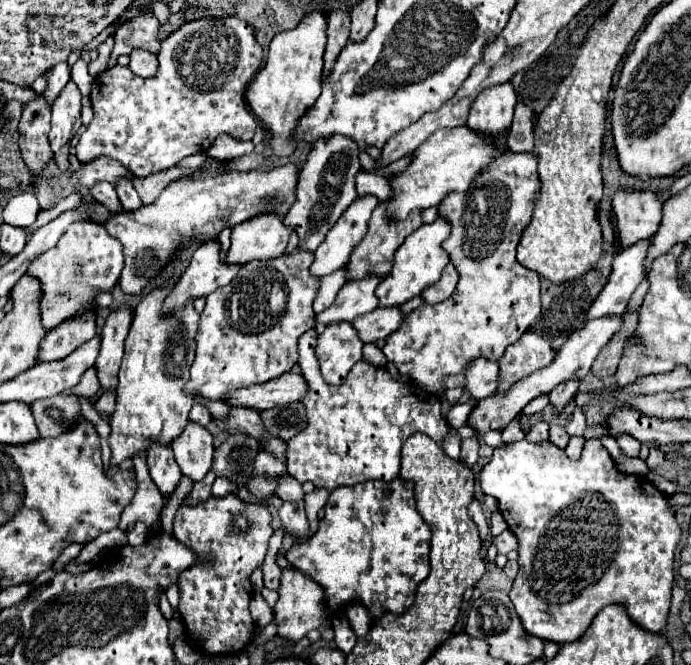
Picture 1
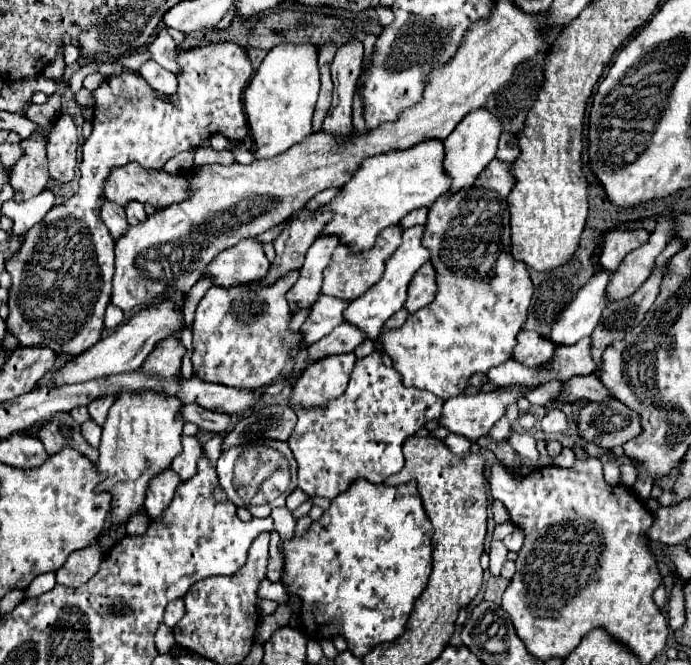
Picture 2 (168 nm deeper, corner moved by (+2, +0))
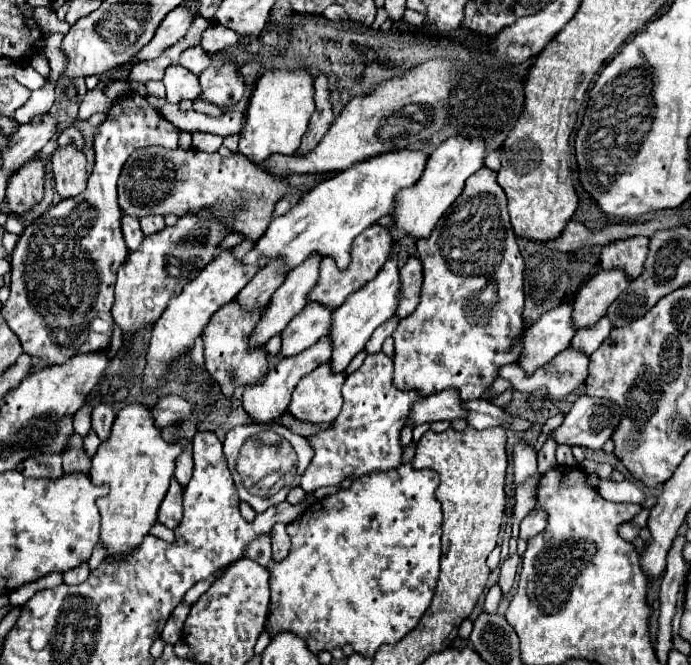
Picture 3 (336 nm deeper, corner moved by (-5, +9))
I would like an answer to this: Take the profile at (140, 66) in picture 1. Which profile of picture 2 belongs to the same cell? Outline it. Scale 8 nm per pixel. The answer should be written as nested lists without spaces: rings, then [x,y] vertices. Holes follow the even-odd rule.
[[[146,61],[142,67],[140,67],[140,71],[138,71],[146,81],[148,81],[148,85],[152,85],[156,91],[160,91],[160,93],[166,93],[166,95],[172,95],[172,93],[176,93],[176,77],[170,73],[170,71],[166,71],[164,67],[160,67],[160,65],[156,65],[156,61]]]

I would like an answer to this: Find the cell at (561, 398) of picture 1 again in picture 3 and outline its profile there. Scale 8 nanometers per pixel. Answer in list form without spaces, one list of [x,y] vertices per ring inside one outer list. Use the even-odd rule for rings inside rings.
[[[547,440],[547,442],[543,444],[543,448],[541,448],[539,456],[537,456],[539,474],[547,472],[547,468],[553,468],[553,466],[557,464],[557,460],[555,460],[555,448],[557,448],[557,444],[555,444],[553,440]]]

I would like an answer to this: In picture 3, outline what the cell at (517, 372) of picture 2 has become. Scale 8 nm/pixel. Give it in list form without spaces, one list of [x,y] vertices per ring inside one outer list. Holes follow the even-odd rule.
[[[603,316],[593,328],[579,330],[579,332],[573,336],[571,346],[583,350],[585,354],[593,354],[593,352],[601,346],[601,342],[609,336],[611,328],[613,328],[613,326],[611,326],[611,320],[607,320],[607,316]]]

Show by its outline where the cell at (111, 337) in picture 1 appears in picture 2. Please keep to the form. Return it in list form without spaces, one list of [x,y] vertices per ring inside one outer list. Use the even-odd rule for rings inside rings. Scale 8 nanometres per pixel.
[[[98,397],[94,403],[88,405],[88,413],[90,413],[90,417],[92,417],[96,423],[102,425],[102,423],[106,421],[108,409],[110,409],[110,405],[114,403],[114,399],[116,399],[116,397]]]

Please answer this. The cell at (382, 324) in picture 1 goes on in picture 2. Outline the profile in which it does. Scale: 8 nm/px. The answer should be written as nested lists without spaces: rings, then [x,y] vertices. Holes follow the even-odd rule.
[[[342,323],[328,337],[322,337],[320,341],[310,345],[308,363],[316,361],[320,357],[326,357],[326,355],[354,351],[356,345],[360,345],[364,339],[366,337],[364,337],[362,329],[356,329],[356,325],[352,325],[352,323]]]

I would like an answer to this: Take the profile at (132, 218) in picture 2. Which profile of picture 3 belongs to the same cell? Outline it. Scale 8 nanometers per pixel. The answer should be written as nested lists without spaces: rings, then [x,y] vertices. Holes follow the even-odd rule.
[[[145,216],[145,218],[141,218],[141,228],[143,228],[145,236],[151,236],[155,232],[161,232],[165,228],[163,216]]]

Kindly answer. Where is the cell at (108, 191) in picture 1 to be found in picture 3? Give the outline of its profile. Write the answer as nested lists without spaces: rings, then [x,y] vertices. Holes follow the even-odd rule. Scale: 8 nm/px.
[[[123,216],[123,234],[125,234],[125,242],[127,242],[129,252],[139,248],[139,244],[143,242],[143,232],[141,232],[141,226],[139,226],[137,218]]]

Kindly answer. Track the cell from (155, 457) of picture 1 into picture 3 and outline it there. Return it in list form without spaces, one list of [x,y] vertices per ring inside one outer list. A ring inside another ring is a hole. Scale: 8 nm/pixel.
[[[171,478],[171,488],[159,506],[157,522],[161,522],[163,526],[167,526],[171,530],[175,530],[175,526],[179,526],[179,520],[183,518],[181,492],[183,492],[183,488],[179,488],[179,482],[175,478]]]

